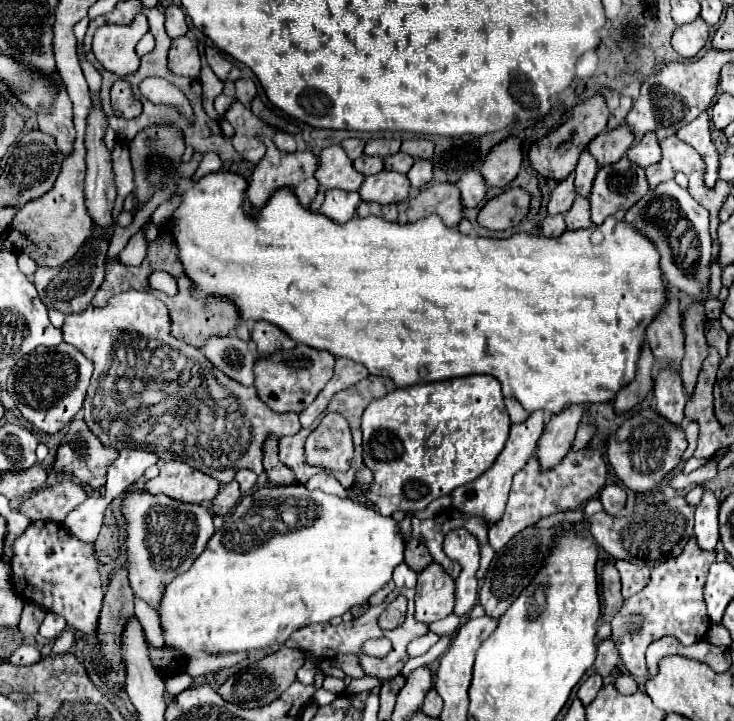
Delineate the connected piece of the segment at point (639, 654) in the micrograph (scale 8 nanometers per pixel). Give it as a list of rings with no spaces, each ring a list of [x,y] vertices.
[[[690,540],[680,556],[658,564],[652,570],[648,586],[636,596],[628,598],[620,614],[612,618],[612,640],[616,642],[620,658],[632,676],[646,676],[646,648],[650,642],[662,636],[676,636],[684,646],[688,646],[702,640],[710,630],[710,618],[704,602],[704,582],[714,560],[714,552],[704,552],[696,546],[696,540]]]

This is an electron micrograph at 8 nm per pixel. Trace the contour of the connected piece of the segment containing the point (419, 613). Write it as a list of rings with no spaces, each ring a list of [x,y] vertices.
[[[436,562],[418,574],[416,584],[416,620],[432,624],[452,614],[454,610],[454,580]]]

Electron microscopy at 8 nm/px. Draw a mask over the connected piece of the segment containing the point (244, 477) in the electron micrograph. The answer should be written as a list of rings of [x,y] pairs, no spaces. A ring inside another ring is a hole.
[[[238,470],[236,474],[236,482],[240,484],[240,490],[242,492],[248,492],[254,484],[256,484],[256,474],[252,474],[252,470]]]

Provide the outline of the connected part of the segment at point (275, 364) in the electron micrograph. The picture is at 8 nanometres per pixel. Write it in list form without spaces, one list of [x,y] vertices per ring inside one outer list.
[[[300,346],[292,350],[276,350],[270,356],[258,356],[254,362],[254,388],[258,398],[274,412],[296,412],[300,414],[332,378],[334,356],[326,350],[312,350]]]

